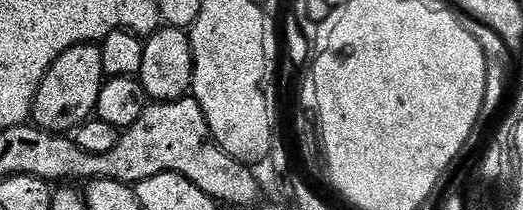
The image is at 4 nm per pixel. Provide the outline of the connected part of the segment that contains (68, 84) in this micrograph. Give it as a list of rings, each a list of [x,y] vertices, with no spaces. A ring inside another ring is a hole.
[[[88,42],[67,48],[67,52],[63,52],[55,64],[51,64],[39,84],[37,95],[33,97],[32,125],[41,130],[50,130],[53,134],[76,131],[77,127],[94,117],[99,92],[106,81],[100,45]]]

